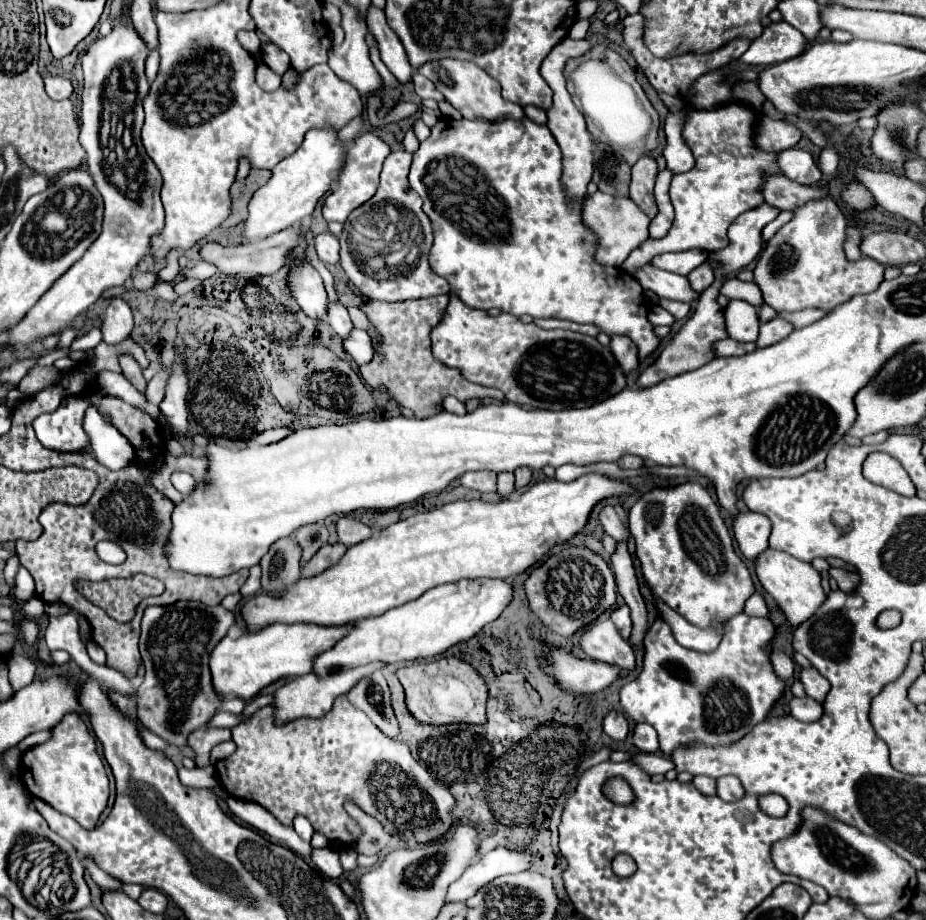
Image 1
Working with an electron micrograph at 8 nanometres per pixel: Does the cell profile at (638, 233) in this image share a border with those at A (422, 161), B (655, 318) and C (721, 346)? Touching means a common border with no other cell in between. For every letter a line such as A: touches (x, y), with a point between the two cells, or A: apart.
A: touches (600, 264)
B: apart
C: apart

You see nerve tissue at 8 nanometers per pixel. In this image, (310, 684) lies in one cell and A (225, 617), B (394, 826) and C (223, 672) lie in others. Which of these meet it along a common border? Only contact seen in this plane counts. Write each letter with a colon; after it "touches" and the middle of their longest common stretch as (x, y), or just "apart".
A: apart
B: touches (304, 716)
C: touches (300, 675)

